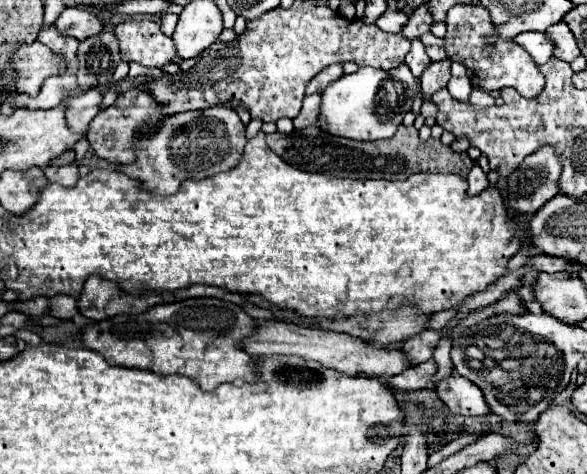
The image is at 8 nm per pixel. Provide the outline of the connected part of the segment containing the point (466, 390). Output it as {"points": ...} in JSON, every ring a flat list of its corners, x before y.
{"points":[[451,374,449,378,439,380,435,384,435,392,445,402,445,406,455,414,461,414,461,416,489,414,483,392,459,374]]}

